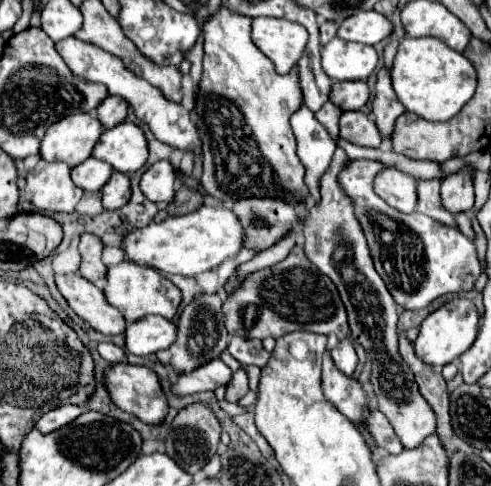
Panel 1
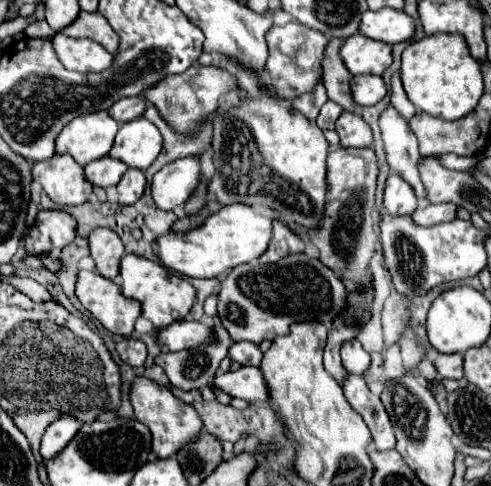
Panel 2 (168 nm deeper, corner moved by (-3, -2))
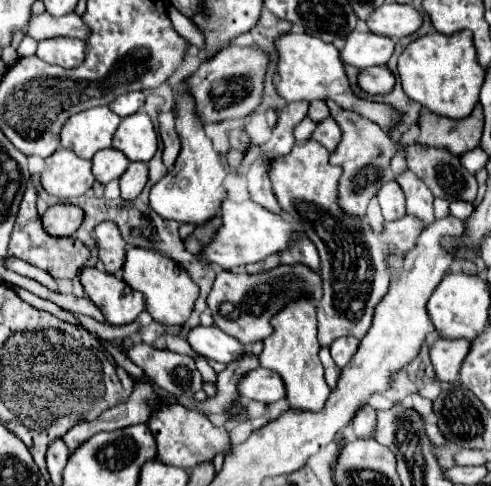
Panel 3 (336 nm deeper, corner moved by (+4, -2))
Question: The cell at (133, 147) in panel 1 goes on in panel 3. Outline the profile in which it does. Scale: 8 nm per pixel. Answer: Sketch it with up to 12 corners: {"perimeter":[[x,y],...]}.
{"perimeter":[[144,112],[124,118],[112,148],[148,162],[158,136]]}

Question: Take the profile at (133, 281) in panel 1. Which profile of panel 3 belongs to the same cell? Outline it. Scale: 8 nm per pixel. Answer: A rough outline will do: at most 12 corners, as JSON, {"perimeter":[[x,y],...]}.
{"perimeter":[[126,252],[124,282],[158,324],[186,322],[198,286],[166,256]]}

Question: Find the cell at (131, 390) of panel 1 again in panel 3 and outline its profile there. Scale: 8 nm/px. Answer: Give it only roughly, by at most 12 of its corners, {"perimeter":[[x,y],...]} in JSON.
{"perimeter":[[148,400],[160,462],[190,470],[228,432],[182,404]]}

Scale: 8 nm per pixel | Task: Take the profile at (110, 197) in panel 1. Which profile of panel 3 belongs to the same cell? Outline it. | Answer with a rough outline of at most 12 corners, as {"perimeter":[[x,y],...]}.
{"perimeter":[[132,162],[120,176],[124,200],[134,200],[148,180],[146,164]]}

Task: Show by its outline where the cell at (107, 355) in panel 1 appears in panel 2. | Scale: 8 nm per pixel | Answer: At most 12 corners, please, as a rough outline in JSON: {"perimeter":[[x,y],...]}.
{"perimeter":[[125,338],[117,344],[121,360],[133,368],[145,364],[147,346]]}

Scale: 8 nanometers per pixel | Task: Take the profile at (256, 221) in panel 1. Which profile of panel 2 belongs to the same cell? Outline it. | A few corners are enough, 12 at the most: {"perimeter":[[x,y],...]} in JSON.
{"perimeter":[[275,222],[261,264],[305,250],[305,242],[287,226]]}

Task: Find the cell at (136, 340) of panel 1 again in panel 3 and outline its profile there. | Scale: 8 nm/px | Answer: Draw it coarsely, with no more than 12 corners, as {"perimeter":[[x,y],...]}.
{"perimeter":[[218,326],[190,328],[184,338],[204,358],[224,364],[246,350]]}

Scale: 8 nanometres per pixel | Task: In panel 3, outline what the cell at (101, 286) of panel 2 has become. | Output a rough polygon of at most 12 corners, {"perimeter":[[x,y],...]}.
{"perimeter":[[82,268],[86,296],[112,326],[130,324],[144,298],[114,274]]}

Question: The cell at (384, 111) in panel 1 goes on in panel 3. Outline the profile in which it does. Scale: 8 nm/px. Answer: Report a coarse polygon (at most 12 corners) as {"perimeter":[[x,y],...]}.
{"perimeter":[[410,170],[396,176],[406,214],[432,224],[432,192]]}

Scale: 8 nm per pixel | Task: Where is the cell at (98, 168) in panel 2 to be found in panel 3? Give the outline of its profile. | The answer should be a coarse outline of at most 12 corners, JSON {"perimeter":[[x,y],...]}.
{"perimeter":[[114,148],[92,158],[92,174],[100,184],[120,178],[128,158]]}

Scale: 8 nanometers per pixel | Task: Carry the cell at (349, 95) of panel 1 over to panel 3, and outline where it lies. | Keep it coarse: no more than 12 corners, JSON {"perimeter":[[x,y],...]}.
{"perimeter":[[386,66],[358,74],[358,88],[366,94],[388,94],[394,76]]}

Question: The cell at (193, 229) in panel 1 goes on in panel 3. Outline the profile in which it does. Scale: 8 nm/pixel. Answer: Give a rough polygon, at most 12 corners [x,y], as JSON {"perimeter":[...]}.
{"perimeter":[[224,202],[198,260],[234,270],[286,252],[296,224]]}

